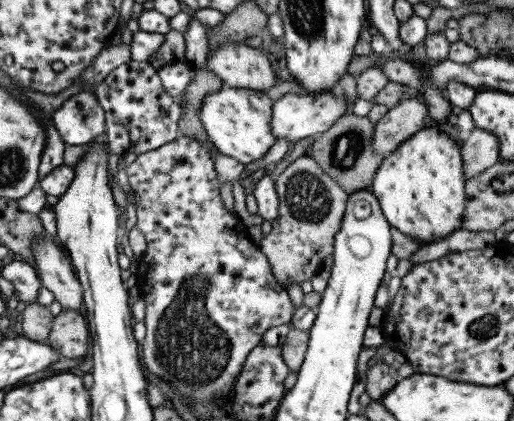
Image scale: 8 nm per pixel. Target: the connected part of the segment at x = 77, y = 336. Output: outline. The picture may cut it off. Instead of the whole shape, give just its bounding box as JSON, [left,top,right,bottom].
[47,308,91,360]

